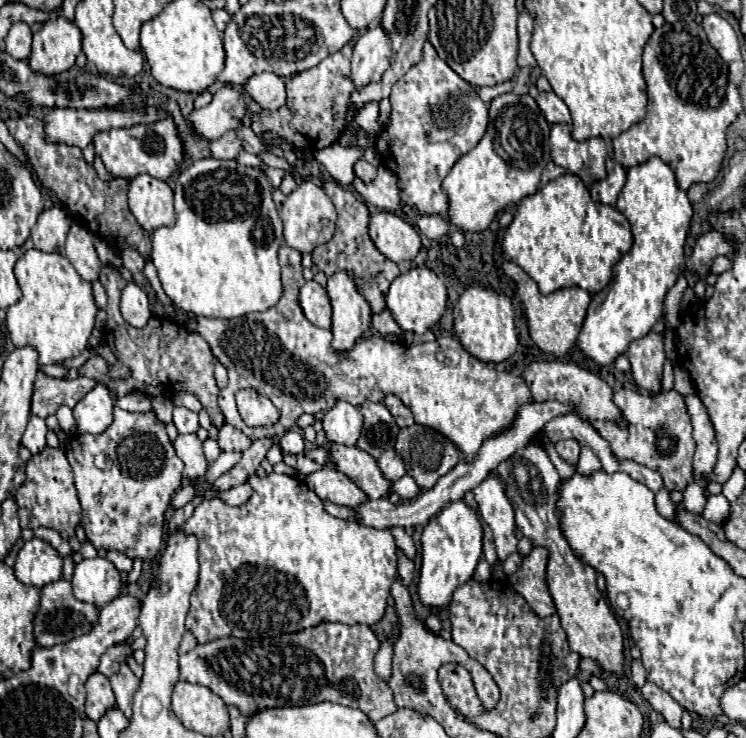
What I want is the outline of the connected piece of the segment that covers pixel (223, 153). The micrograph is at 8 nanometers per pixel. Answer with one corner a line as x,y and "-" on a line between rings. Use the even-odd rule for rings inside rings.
228,131
220,139
210,143
210,151
212,151
214,159
236,159
240,149
242,147
240,147
240,141
234,131

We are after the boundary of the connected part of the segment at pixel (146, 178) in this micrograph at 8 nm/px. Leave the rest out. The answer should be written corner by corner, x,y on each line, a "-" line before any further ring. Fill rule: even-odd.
138,175
128,185
130,211
138,225
148,233
162,225
170,227
176,221
172,197
168,183
150,175

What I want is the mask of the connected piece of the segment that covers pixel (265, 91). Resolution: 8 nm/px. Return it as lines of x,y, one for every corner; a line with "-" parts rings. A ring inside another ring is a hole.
258,73
246,81
244,91
262,107
262,109
278,109
286,101
284,81
272,73

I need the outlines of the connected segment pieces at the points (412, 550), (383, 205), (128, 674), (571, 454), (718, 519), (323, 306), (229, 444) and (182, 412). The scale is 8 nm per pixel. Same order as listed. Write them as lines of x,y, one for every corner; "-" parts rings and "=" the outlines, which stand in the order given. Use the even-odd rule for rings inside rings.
394,527
394,529
392,529
392,535
396,537
396,545
406,553
406,557
408,557
410,561
414,561
414,557
416,557
416,547
414,547
412,537
410,537
402,527
=
380,167
380,175
372,181
372,185
364,185
362,181
354,181
356,191
378,209
386,209
390,213
404,213
400,195
398,195
398,179
392,171
=
126,663
120,665
120,671
110,679
112,691
116,695
116,705
118,709
130,719
132,717
132,697
140,687
140,679
130,671
=
564,439
560,443
556,443
556,451
558,455
568,461
570,465
578,463
578,453
580,453
580,445
576,443
576,439
=
720,493
720,495
708,495
706,507
702,511
702,517
716,523
716,525
724,525
728,521
730,515
730,503
728,499
=
306,281
300,289
300,309
304,313
304,317
322,329
330,329
332,325
332,309
330,309
330,299
328,293
322,285
318,285
316,281
=
224,423
220,427
216,441
222,451
246,451
252,445
252,441
244,433
240,433
236,427
232,427
228,423
=
174,407
174,425
178,433
196,433
198,431
198,413
186,407

